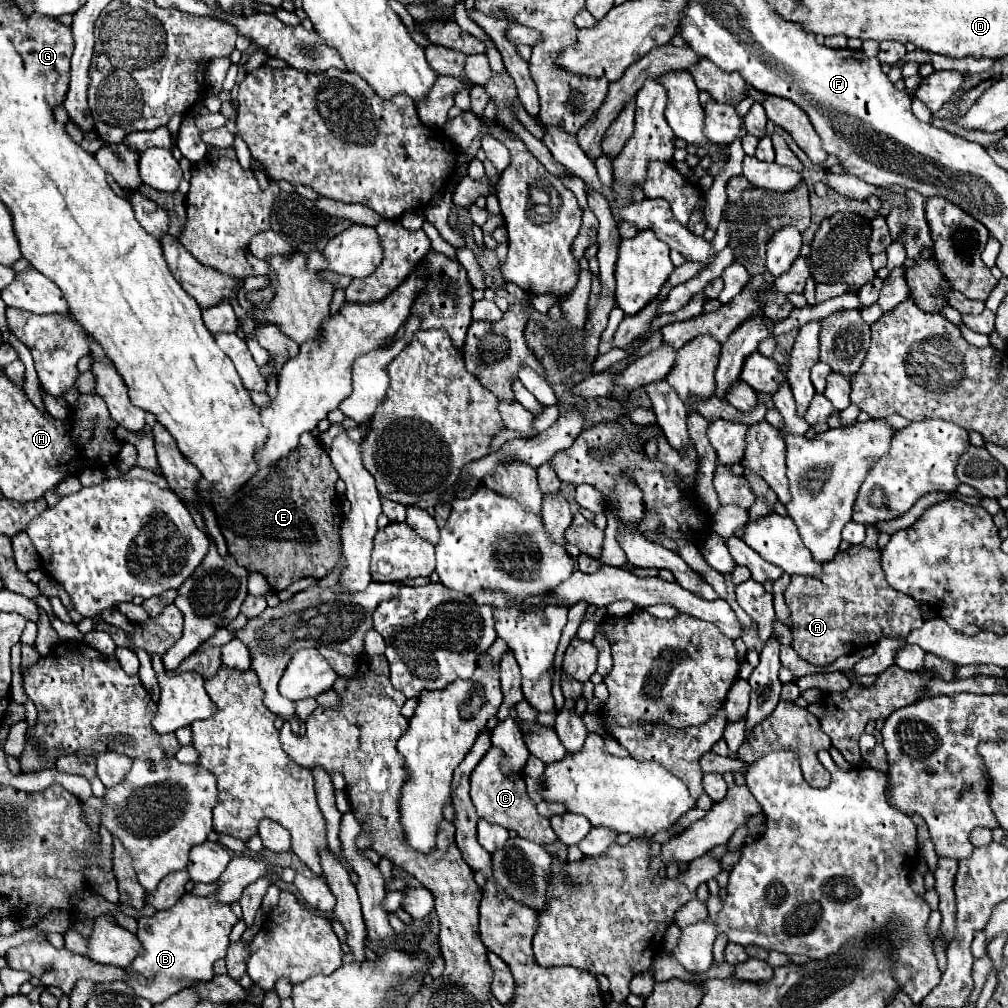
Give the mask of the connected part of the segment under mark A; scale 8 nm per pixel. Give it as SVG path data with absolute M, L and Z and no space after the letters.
M850 546L846 552L838 552L834 560L824 564L822 578L812 576L792 576L784 600L790 610L792 620L792 648L808 660L812 666L826 668L834 664L840 656L858 652L864 646L876 644L882 636L908 636L912 628L920 628L924 618L920 614L920 606L912 596L900 594L898 590L886 584L886 574L880 566L880 550L870 550L866 546Z

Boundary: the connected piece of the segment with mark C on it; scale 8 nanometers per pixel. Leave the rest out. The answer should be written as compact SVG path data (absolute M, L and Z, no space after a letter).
M492 746L472 772L470 796L472 796L472 802L476 806L478 816L488 820L488 822L500 824L508 830L514 830L520 838L532 840L536 844L558 842L558 836L550 826L550 818L540 816L536 810L536 802L526 794L524 778L516 776L516 774L510 774L510 776L502 774L500 762L502 762L502 750L498 746Z

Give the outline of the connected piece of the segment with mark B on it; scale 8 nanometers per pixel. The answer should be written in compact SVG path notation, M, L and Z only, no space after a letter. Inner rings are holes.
M184 894L172 908L156 912L152 918L138 920L138 940L142 942L144 952L132 960L126 968L130 986L134 992L152 1004L162 1004L172 994L180 992L186 986L198 982L210 982L214 978L214 962L220 956L226 956L228 934L238 922L238 916L230 906L218 904L212 898L200 898L194 894ZM138 976L148 980L148 986L138 982Z

